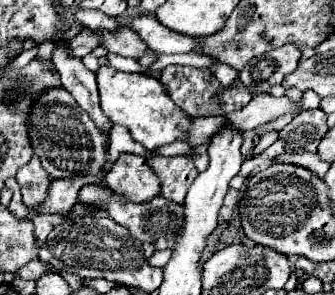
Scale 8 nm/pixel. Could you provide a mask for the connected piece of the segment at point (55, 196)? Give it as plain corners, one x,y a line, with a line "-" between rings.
71,177
71,179
53,179
47,191
47,199
37,207
29,207
29,213
61,213
67,215
77,203
79,187
87,183
101,183
99,177

